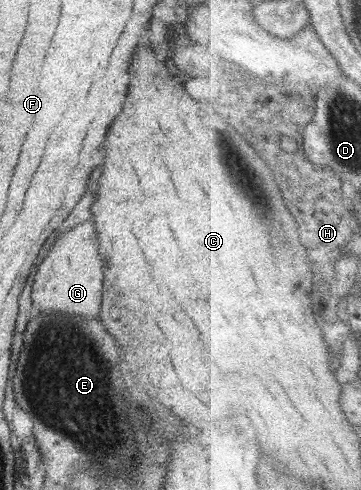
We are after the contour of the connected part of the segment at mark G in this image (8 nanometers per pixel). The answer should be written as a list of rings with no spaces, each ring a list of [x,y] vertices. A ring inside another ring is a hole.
[[[93,219],[79,223],[64,233],[56,234],[47,248],[47,255],[37,266],[33,278],[34,313],[55,312],[57,316],[77,315],[97,318],[101,310],[105,268],[100,255],[100,240]]]

